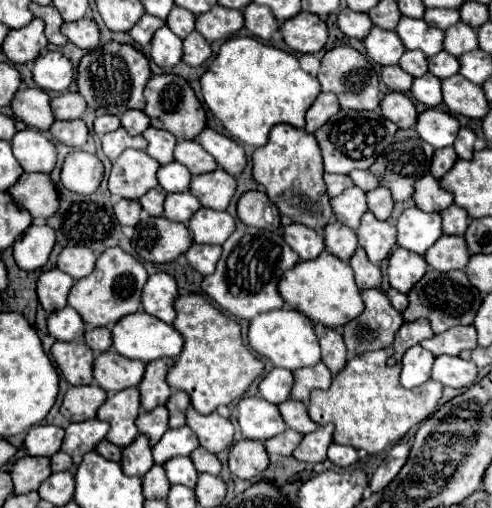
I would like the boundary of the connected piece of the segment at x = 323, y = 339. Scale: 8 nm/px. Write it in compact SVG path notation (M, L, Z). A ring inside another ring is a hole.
M315 324L315 332L321 344L321 362L331 370L331 374L337 374L347 362L347 350L341 334L321 324Z

